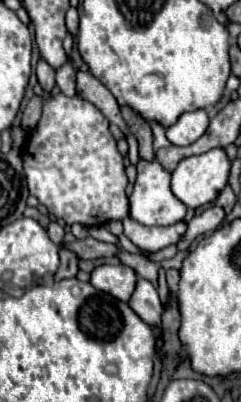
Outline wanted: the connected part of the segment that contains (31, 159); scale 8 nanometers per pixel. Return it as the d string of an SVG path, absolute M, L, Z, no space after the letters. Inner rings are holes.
M63 93L49 95L49 99L43 103L43 113L35 131L31 131L23 145L21 159L29 193L37 197L37 201L45 205L53 217L63 219L67 225L81 223L85 227L93 227L105 225L107 221L123 221L125 217L129 217L129 201L125 195L127 175L123 155L117 151L117 141L109 131L107 117L87 99L79 95L67 97Z

